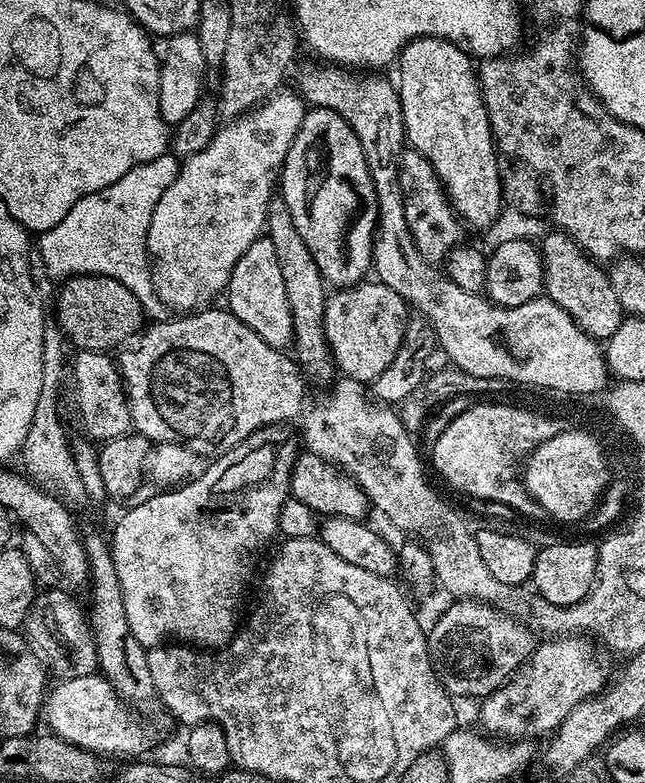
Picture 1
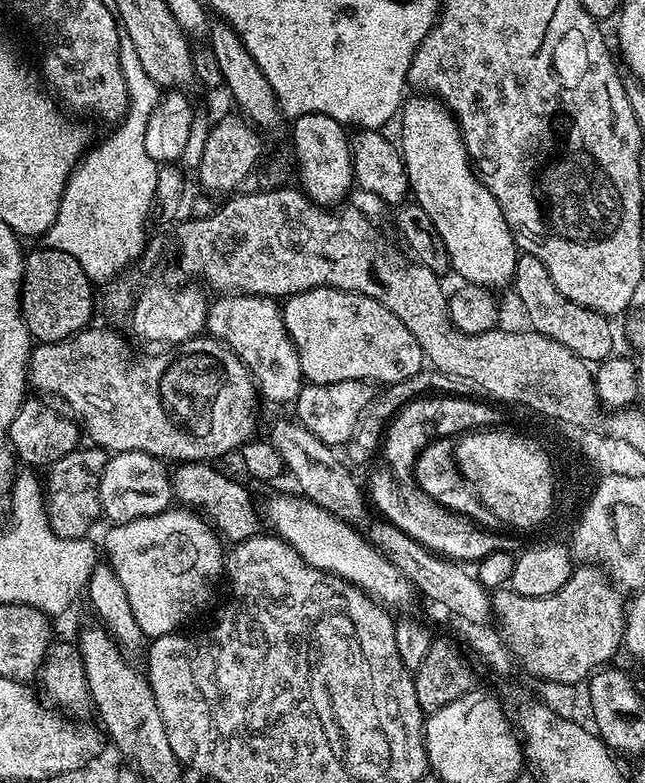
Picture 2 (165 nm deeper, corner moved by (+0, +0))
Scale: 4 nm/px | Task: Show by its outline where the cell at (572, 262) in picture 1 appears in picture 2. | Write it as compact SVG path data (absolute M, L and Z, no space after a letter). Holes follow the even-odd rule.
M527 254L516 257L516 269L512 275L511 287L516 288L516 296L528 315L531 331L540 332L554 342L562 342L578 358L586 362L599 362L613 355L612 328L609 317L589 308L578 306L567 300L554 286L546 266L538 258Z

